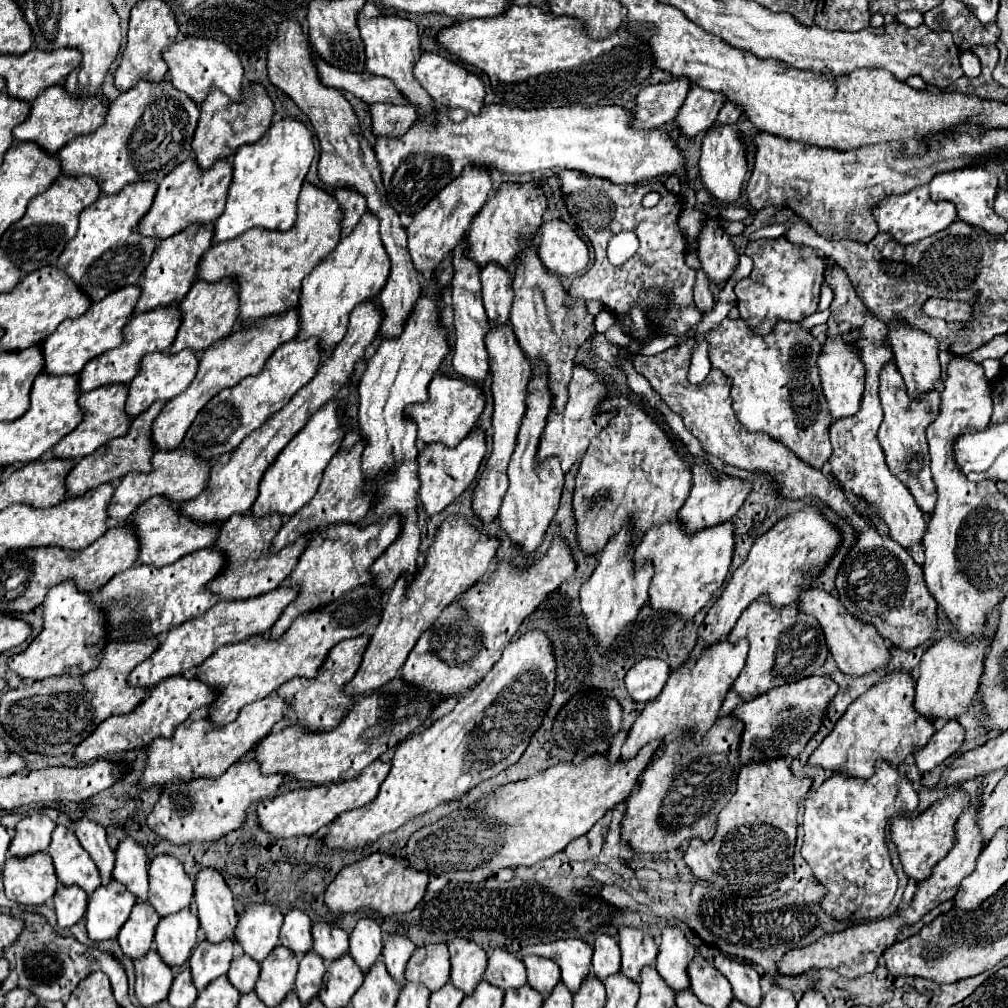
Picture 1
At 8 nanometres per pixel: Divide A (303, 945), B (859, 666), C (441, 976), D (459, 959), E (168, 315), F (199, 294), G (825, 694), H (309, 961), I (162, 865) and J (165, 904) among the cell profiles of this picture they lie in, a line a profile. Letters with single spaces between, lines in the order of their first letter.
A
B
C
D
E
F
G
H
I J

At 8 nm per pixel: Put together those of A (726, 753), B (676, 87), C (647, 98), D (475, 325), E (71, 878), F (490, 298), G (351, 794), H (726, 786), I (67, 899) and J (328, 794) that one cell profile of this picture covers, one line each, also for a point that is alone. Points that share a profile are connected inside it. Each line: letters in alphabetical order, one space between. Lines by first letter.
A H
B C
D
E
F
G J
I

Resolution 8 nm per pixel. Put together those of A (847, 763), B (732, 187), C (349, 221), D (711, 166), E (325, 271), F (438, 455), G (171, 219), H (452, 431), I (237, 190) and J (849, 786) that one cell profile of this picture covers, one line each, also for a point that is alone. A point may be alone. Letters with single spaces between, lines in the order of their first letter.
A
B D
C
E
F
G
H
I
J

